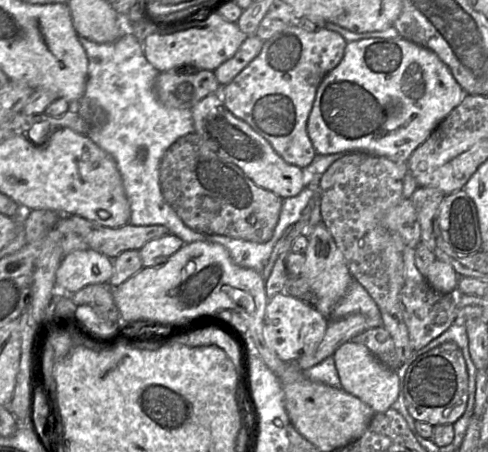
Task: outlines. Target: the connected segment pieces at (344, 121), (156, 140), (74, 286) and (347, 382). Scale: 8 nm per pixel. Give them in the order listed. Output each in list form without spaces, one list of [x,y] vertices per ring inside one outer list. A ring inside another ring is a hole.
[[[403,37],[348,42],[341,62],[317,88],[307,121],[307,132],[316,154],[366,152],[407,163],[413,151],[430,136],[465,94],[450,69],[433,51]]]
[[[128,28],[126,33],[111,43],[100,44],[81,36],[79,42],[88,58],[88,76],[84,95],[71,105],[71,110],[75,110],[87,122],[86,135],[115,160],[130,205],[129,224],[165,226],[170,234],[179,237],[184,244],[196,241],[220,244],[228,250],[236,265],[261,273],[285,229],[301,218],[303,210],[316,197],[317,191],[305,187],[298,195],[283,199],[273,235],[264,243],[204,234],[187,227],[162,195],[159,170],[161,159],[170,146],[179,138],[194,132],[191,110],[167,107],[157,99],[154,81],[160,72],[148,62],[142,42]],[[141,147],[148,151],[144,162],[137,159]]]
[[[89,248],[63,256],[56,286],[60,292],[74,294],[88,285],[107,283],[112,275],[113,259]]]
[[[347,341],[333,354],[342,389],[368,404],[375,413],[391,408],[399,395],[399,377],[396,370],[387,367],[362,343]]]

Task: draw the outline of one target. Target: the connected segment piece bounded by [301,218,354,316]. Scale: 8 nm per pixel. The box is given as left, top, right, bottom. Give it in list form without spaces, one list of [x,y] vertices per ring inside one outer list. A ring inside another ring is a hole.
[[[322,218],[321,223],[308,230],[303,235],[307,236],[308,245],[304,253],[305,262],[301,275],[306,279],[315,294],[315,306],[313,307],[324,316],[330,316],[333,308],[345,295],[354,278],[351,275],[340,250],[335,244],[332,235],[322,223]]]

